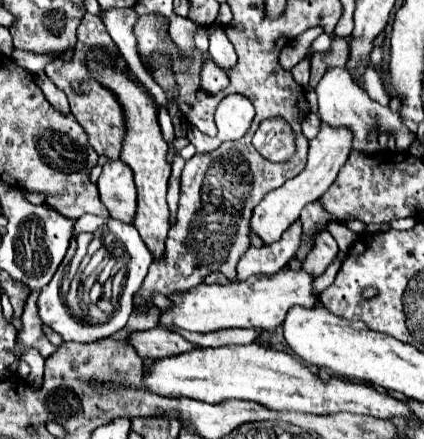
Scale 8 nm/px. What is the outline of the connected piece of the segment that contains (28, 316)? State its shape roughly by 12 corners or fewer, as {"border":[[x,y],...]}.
{"border":[[32,291],[24,305],[22,331],[16,355],[36,347],[44,357],[54,345],[42,331],[38,317],[38,293]]}

